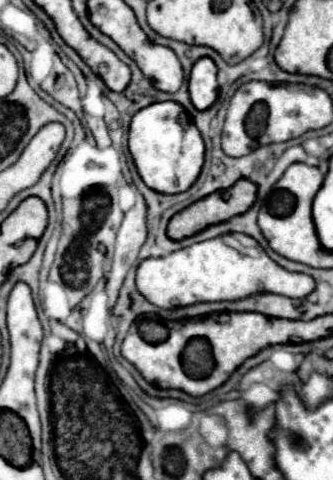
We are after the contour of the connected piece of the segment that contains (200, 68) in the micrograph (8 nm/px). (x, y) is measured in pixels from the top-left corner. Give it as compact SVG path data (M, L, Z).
M202 57L194 63L190 73L190 99L196 109L208 109L218 97L218 81L216 81L216 65L210 57Z

